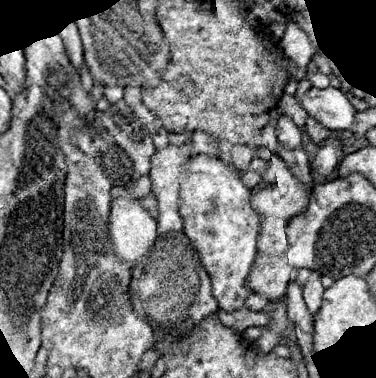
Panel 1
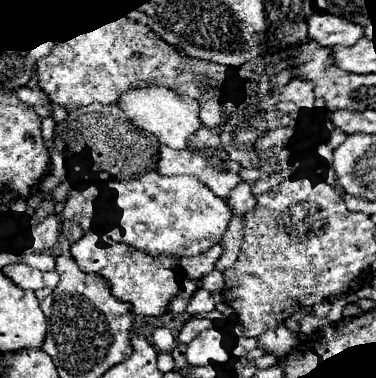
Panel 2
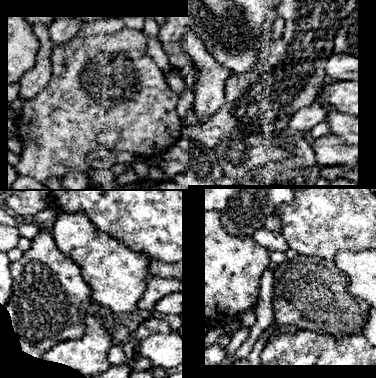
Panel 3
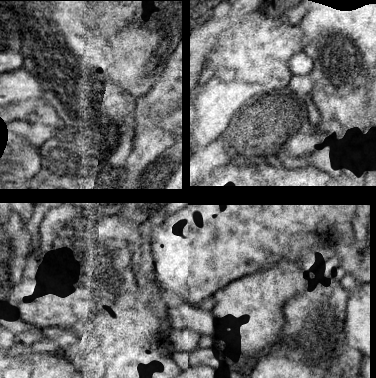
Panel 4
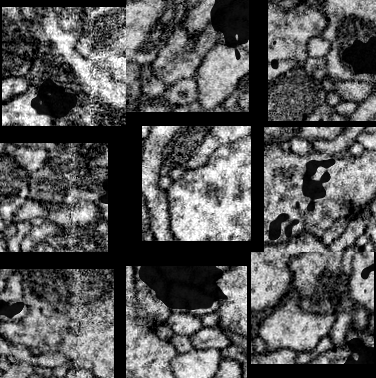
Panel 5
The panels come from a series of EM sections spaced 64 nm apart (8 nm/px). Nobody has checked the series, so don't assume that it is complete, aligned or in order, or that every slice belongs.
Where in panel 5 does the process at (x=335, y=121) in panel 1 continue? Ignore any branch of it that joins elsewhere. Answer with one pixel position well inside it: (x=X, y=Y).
(x=197, y=366)

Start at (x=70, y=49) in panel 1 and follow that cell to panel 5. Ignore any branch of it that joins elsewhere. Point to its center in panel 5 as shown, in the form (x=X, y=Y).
(x=31, y=155)

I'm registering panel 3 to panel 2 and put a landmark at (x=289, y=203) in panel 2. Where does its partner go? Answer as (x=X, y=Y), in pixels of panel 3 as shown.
(x=101, y=55)

